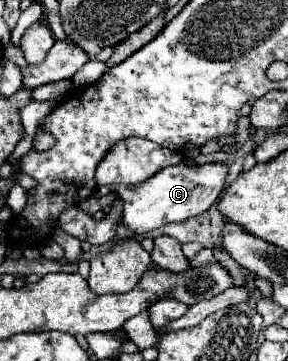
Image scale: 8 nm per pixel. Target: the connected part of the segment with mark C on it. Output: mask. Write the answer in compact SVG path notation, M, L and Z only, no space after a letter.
M179 163L175 167L167 167L167 169L159 171L145 185L137 185L137 187L131 187L131 189L127 189L127 185L117 185L115 191L125 201L123 223L133 235L147 235L147 233L151 233L151 231L155 231L163 225L181 223L189 217L201 215L219 197L221 189L223 189L225 175L227 175L225 165L209 163L209 165L187 167L187 165Z

